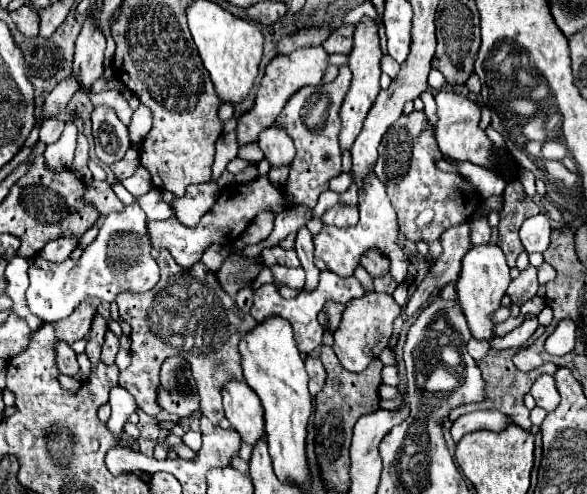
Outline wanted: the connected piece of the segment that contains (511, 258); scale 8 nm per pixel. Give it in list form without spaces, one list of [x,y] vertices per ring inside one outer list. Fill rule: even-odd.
[[[518,180],[510,182],[504,192],[506,192],[506,206],[500,210],[498,246],[502,248],[508,266],[514,268],[518,254],[524,250],[524,246],[518,238],[518,230],[526,218],[536,216],[540,212],[540,206],[532,198],[526,196],[526,192]]]

